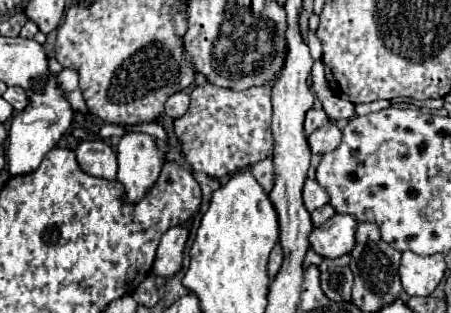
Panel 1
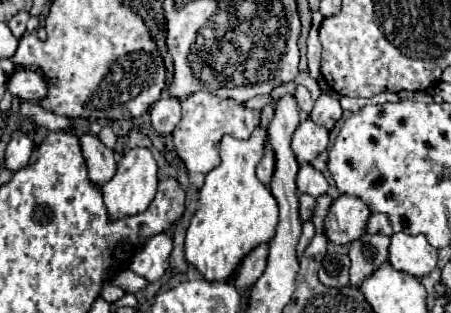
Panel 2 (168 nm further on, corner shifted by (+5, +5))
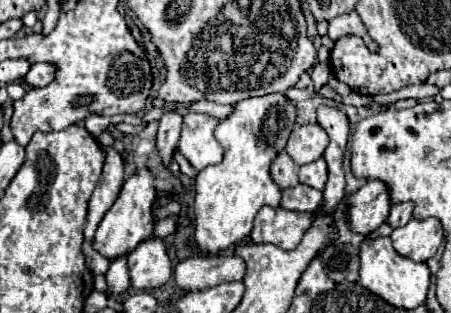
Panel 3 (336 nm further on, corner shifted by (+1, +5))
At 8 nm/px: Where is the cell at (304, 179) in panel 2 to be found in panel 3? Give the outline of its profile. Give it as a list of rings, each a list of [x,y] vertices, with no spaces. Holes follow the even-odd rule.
[[[319,158],[319,160],[311,162],[311,164],[301,166],[299,182],[307,184],[307,186],[313,186],[317,190],[323,190],[325,184],[327,184],[327,164],[325,164],[325,160]]]

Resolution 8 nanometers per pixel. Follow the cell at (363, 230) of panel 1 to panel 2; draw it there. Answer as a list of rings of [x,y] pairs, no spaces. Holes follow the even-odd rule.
[[[371,214],[367,222],[367,234],[387,234],[391,236],[393,230],[389,228],[389,218],[385,214]]]

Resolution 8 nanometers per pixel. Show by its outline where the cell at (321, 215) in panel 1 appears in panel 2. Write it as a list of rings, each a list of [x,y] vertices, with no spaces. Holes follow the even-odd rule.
[[[301,194],[299,196],[299,214],[301,214],[301,220],[309,222],[313,218],[313,212],[315,212],[315,198]]]

